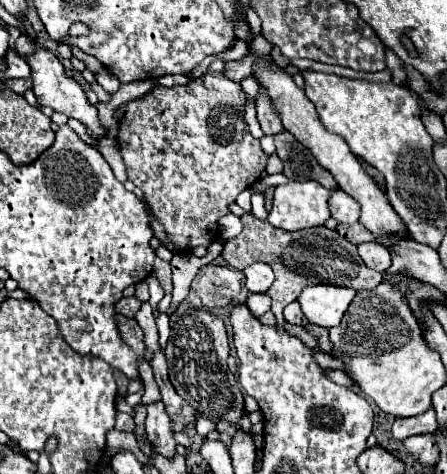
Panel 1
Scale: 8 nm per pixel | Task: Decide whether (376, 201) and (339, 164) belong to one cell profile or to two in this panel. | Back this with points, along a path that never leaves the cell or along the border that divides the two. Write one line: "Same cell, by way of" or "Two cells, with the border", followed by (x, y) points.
Same cell, by way of (375, 198)

